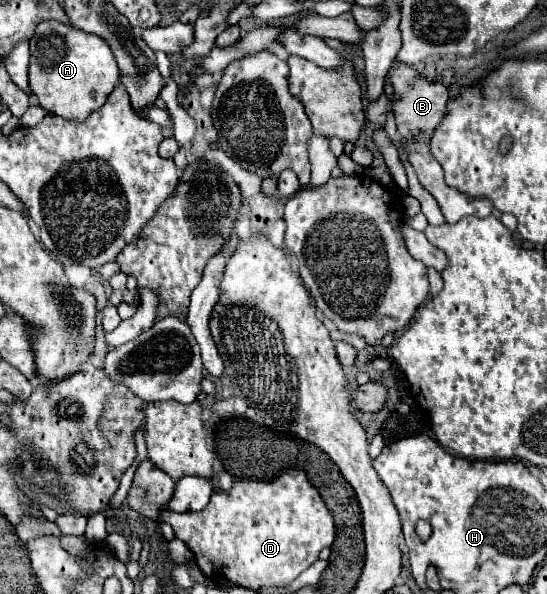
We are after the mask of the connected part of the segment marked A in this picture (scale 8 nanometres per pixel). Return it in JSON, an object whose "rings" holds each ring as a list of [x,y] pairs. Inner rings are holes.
{"rings":[[[39,26],[39,30],[35,30],[35,42],[37,46],[31,46],[29,86],[39,100],[39,106],[53,116],[85,122],[93,110],[99,110],[105,104],[105,98],[119,82],[119,68],[111,48],[101,36],[77,30],[73,26],[65,26],[61,36],[41,36]]]}

